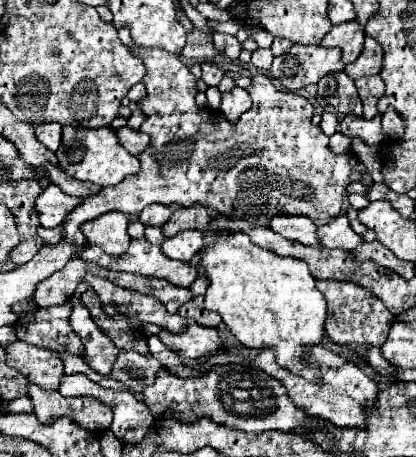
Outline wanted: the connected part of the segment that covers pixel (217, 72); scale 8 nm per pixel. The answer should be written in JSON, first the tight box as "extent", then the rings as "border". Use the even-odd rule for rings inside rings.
{"extent":[201,63,225,87],"border":[[[203,63],[201,67],[203,67],[203,77],[201,77],[201,79],[203,79],[209,87],[217,87],[225,73],[223,73],[217,65],[213,65],[213,63]]]}

